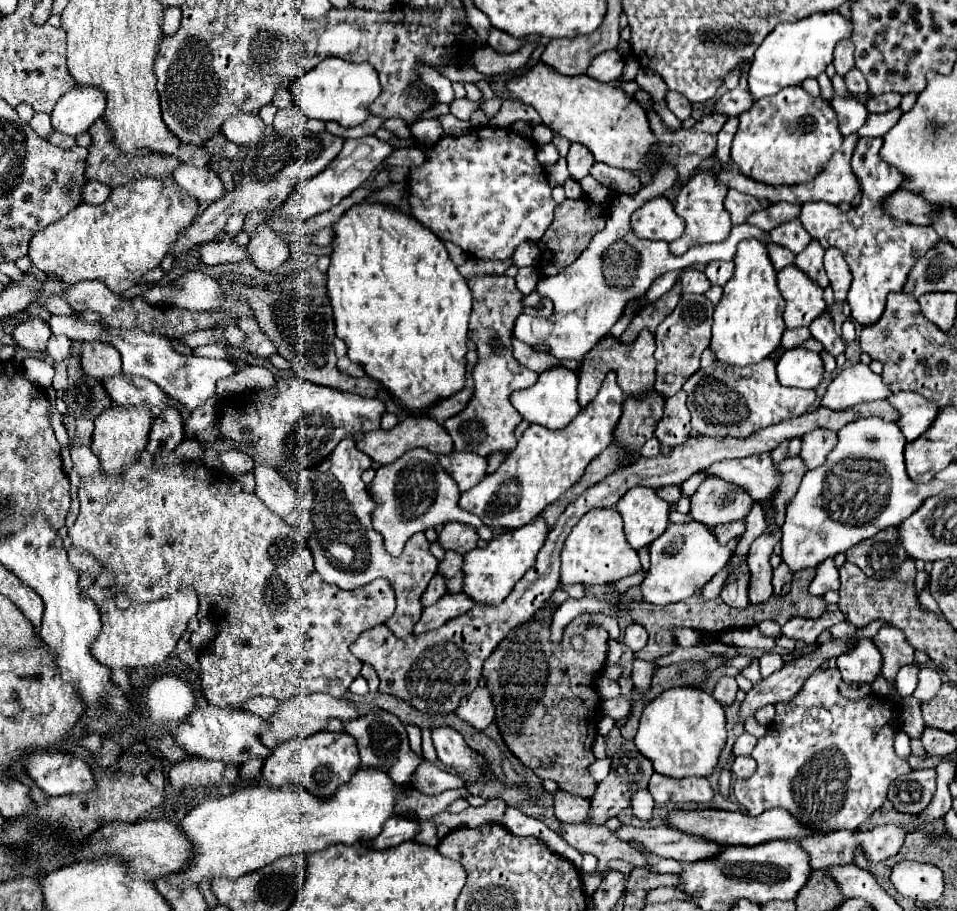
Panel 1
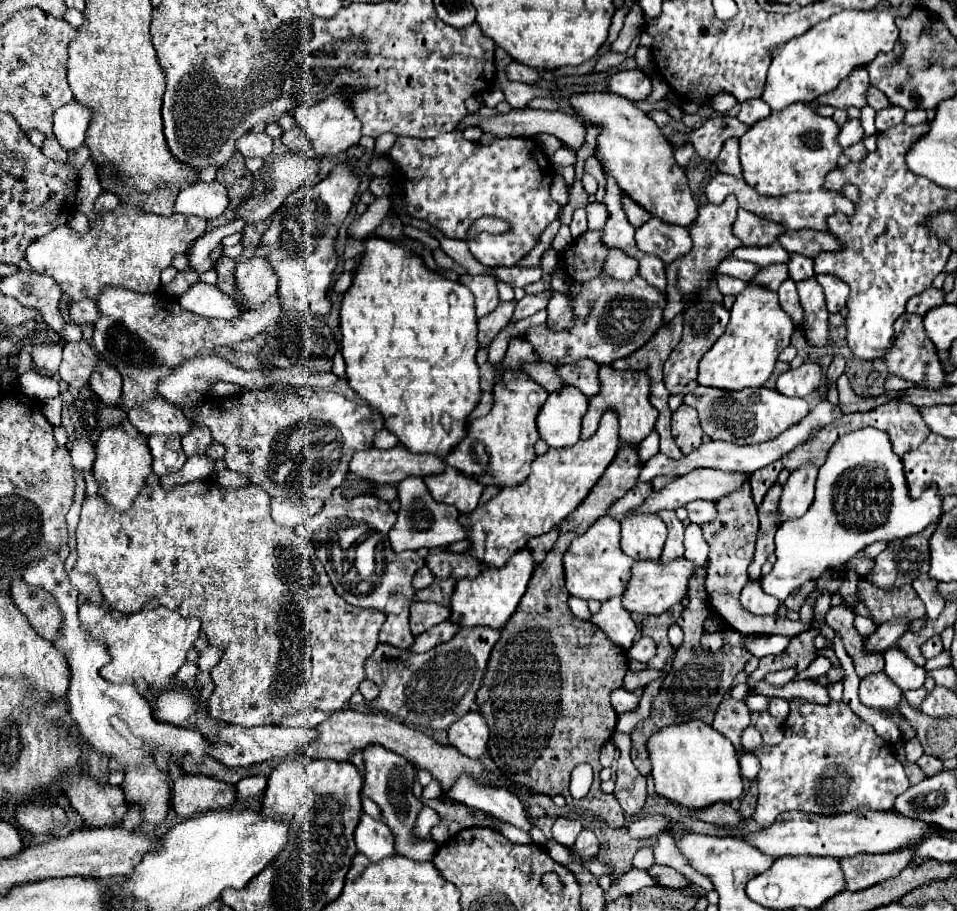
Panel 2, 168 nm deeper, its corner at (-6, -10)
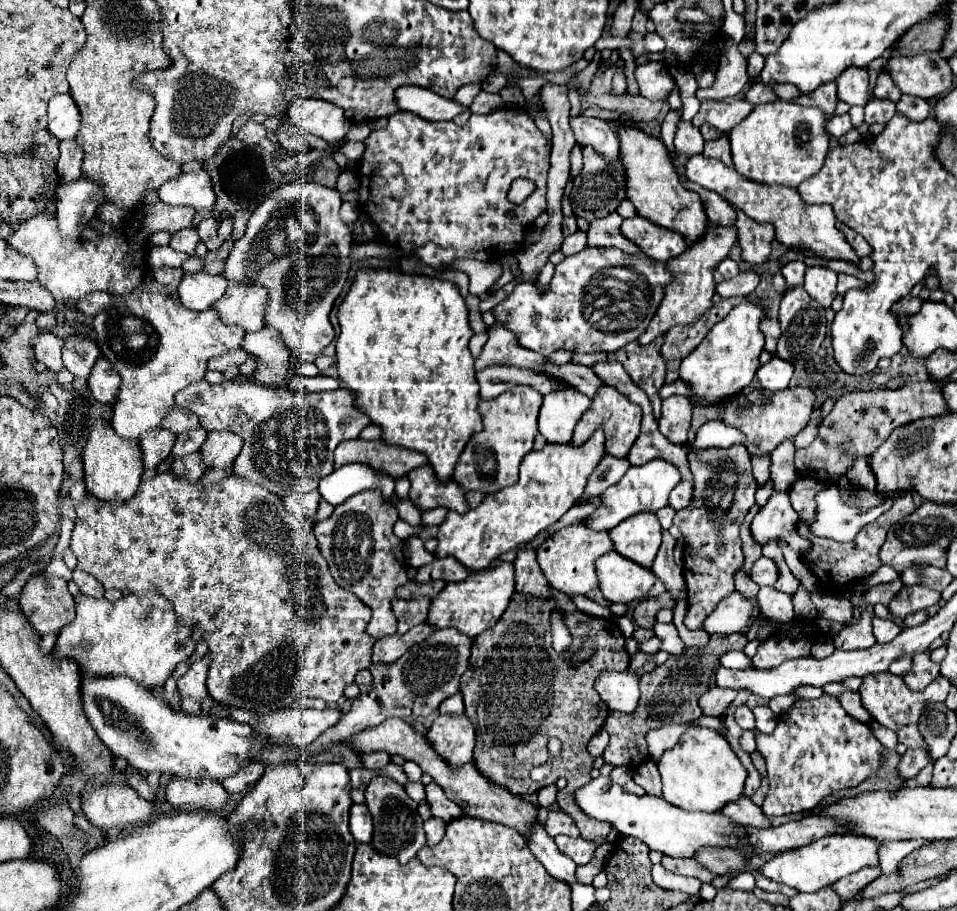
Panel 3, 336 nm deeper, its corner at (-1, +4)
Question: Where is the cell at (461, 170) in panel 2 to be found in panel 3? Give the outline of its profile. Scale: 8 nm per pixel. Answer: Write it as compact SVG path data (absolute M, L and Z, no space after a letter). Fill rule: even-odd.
M503 108L491 114L471 114L465 126L457 126L455 122L429 122L421 116L413 116L413 112L399 112L389 116L389 124L383 130L371 132L365 146L367 150L359 168L361 214L377 224L387 236L383 238L385 242L415 254L435 270L443 270L443 266L455 258L487 262L501 252L521 248L519 242L523 240L525 226L533 224L547 206L547 160L551 150L525 110ZM515 178L529 178L537 184L537 190L523 204L513 204L507 198ZM509 210L515 210L515 218L505 216Z

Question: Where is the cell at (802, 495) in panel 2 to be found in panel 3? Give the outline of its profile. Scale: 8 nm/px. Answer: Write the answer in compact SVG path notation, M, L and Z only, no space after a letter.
M787 490L773 492L769 502L753 518L751 532L753 532L755 540L761 546L769 540L779 540L781 538L799 556L805 556L807 552L811 552L811 542L803 540L803 536L799 536L795 532L795 522L797 520L799 520L799 516L797 516L797 512L793 510L793 506L789 502Z

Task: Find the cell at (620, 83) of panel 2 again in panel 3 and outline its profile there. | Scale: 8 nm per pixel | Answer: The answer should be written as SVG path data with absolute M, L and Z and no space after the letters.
M647 62L635 68L635 80L639 84L641 96L649 100L667 100L669 92L673 90L673 78L665 70L661 62Z

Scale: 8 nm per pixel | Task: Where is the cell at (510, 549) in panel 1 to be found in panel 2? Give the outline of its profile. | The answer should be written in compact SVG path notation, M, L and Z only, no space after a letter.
M524 548L516 552L504 568L484 568L480 576L472 580L460 580L456 582L456 590L450 598L450 618L458 626L488 626L488 628L504 628L512 612L516 610L520 598L526 592L526 586L532 578L534 562L532 554Z

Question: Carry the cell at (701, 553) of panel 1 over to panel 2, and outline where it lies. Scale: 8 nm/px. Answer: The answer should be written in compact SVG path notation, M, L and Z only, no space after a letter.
M686 558L672 560L668 564L646 560L646 562L634 562L630 580L626 582L626 590L622 594L622 606L628 612L638 614L662 614L676 602L682 602L682 598L688 594L688 580L694 574L692 562Z

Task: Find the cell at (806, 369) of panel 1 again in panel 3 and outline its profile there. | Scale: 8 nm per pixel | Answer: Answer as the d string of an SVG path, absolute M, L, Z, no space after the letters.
M773 356L771 362L763 364L757 372L757 378L759 378L759 384L767 390L783 390L789 386L789 380L793 376L793 364L779 358L779 356Z

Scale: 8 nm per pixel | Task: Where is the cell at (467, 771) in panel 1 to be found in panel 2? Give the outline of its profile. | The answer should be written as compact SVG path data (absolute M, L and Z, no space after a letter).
M464 774L460 776L460 780L456 780L452 790L446 794L446 798L462 802L468 808L482 810L502 822L520 828L526 834L530 834L532 830L532 822L528 818L524 804L514 796L514 792L506 788L478 786L478 782L472 776Z

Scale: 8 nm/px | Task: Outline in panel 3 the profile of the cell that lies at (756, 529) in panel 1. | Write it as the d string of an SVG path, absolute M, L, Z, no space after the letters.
M769 454L763 456L751 456L751 464L753 464L753 476L757 480L757 484L765 484L769 478L769 468L771 468L771 458Z

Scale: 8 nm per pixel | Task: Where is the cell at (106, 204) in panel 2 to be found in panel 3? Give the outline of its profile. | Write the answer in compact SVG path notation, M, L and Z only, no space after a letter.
M89 178L65 182L56 188L56 218L65 238L77 238L81 226L95 214L95 208L105 202L103 186Z

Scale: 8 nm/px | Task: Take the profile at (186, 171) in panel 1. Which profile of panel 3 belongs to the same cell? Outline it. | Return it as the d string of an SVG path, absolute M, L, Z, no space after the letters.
M205 170L189 174L183 172L159 188L159 198L173 206L193 206L197 210L207 210L215 204L211 176Z

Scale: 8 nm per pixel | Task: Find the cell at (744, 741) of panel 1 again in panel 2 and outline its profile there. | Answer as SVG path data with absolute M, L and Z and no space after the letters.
M748 726L748 728L744 730L744 734L742 734L742 746L744 746L746 750L752 750L752 748L756 748L756 746L760 746L760 744L762 744L760 732L758 732L754 726Z

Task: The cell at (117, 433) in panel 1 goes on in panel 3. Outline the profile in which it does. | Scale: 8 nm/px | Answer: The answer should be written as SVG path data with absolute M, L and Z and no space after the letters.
M97 420L97 424L93 424L91 428L89 440L83 450L83 470L87 490L95 498L107 502L131 498L137 492L143 474L143 454L139 442L131 438L121 438L107 420Z

